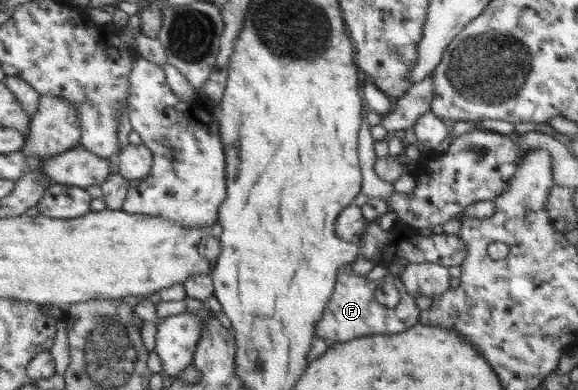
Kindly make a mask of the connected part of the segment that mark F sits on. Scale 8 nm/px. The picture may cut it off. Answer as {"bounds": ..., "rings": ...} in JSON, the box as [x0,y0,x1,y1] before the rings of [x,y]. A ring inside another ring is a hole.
{"bounds":[316,264,421,346],"rings":[[[350,264],[342,267],[337,275],[334,295],[330,298],[323,318],[316,324],[317,337],[321,337],[328,346],[332,346],[366,335],[402,333],[418,324],[421,310],[416,305],[416,297],[407,292],[399,276],[393,274],[390,279],[401,294],[399,303],[394,308],[381,305],[376,301],[376,297],[373,297],[373,291],[378,289],[382,281],[372,281],[366,279],[366,276],[357,275]]]}

